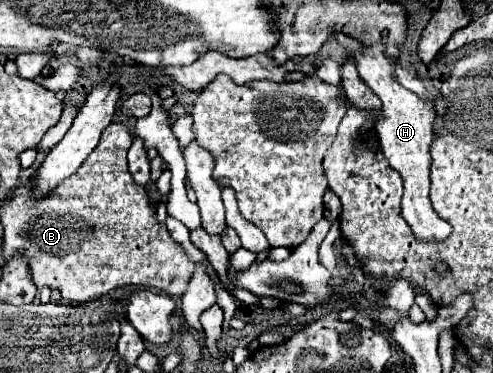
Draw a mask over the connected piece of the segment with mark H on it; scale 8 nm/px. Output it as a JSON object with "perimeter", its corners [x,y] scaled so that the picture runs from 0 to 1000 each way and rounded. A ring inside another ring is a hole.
{"perimeter":[[[773,115],[732,126],[728,137],[716,137],[716,158],[724,169],[724,190],[732,212],[757,239],[757,249],[777,271],[777,314],[765,324],[761,351],[777,399],[777,416],[785,421],[789,442],[813,469],[822,523],[817,523],[817,587],[834,603],[842,619],[842,635],[854,646],[874,641],[903,641],[915,630],[915,603],[907,603],[874,555],[870,539],[870,448],[874,448],[874,416],[870,394],[878,383],[878,324],[882,298],[878,282],[850,260],[846,249],[834,249],[801,212],[801,185],[793,158],[781,147],[781,126]]]}

